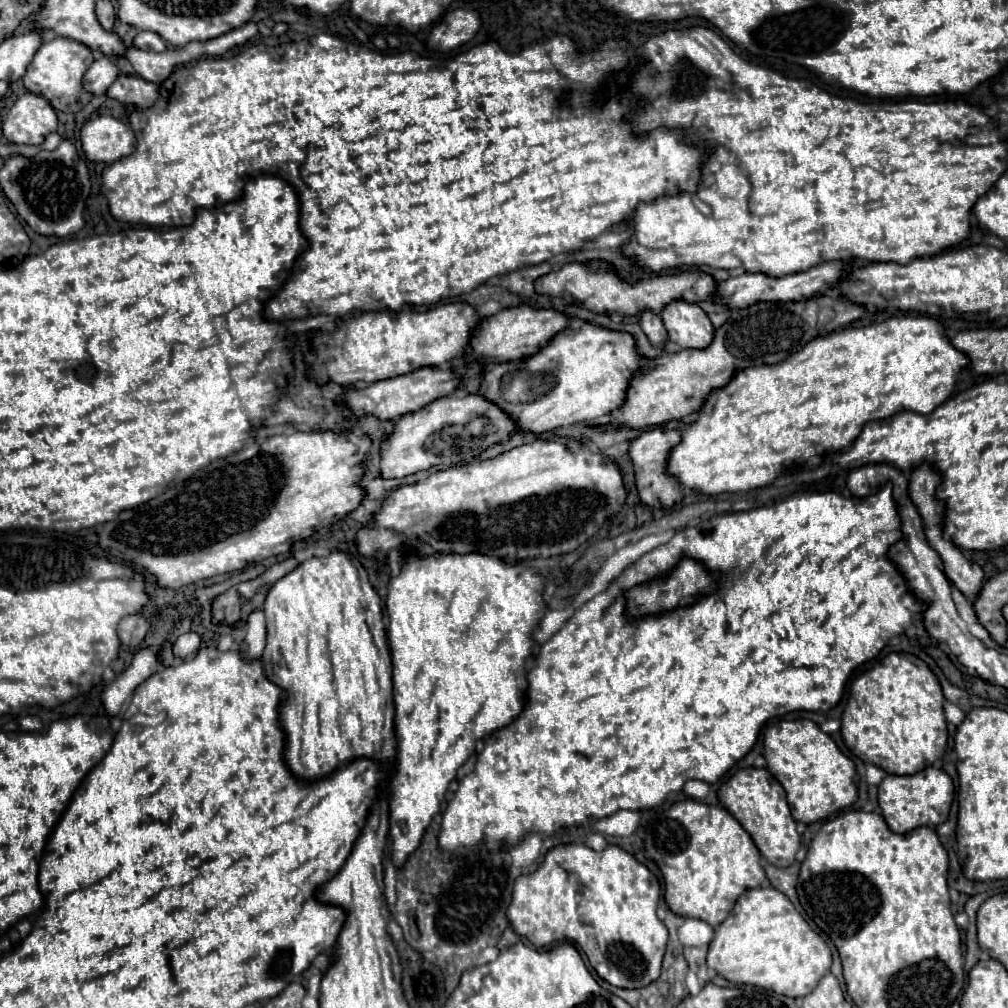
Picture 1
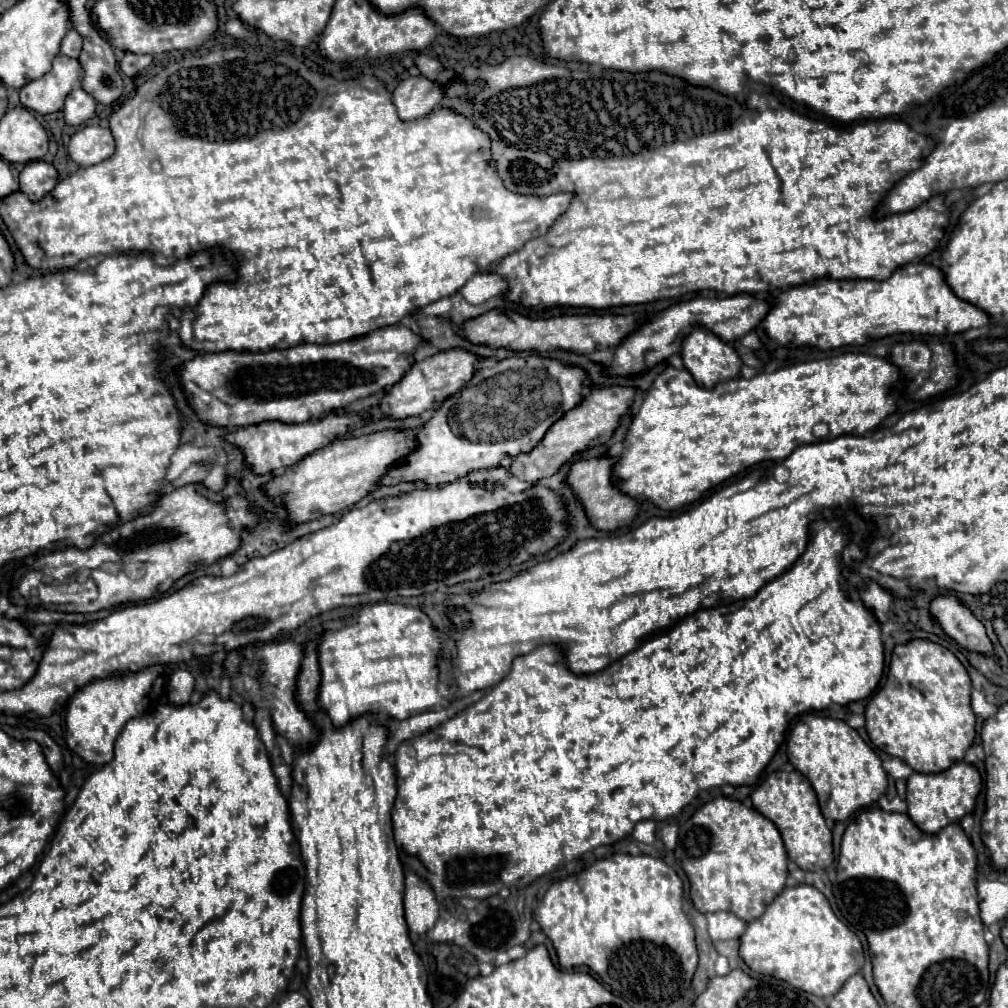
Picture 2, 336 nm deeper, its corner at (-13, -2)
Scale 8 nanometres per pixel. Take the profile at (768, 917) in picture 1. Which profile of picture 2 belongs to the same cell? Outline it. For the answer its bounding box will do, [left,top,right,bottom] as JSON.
[740,884,864,998]

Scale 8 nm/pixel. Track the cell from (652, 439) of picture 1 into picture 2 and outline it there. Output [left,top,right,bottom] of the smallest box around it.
[566,458,638,530]

